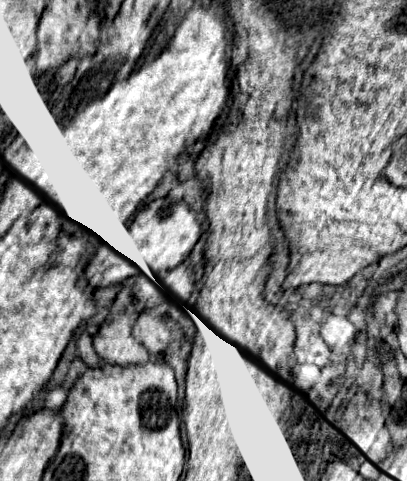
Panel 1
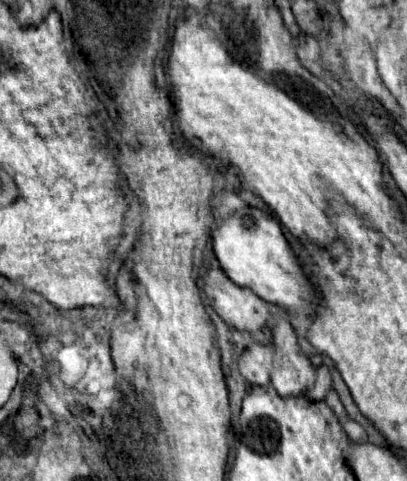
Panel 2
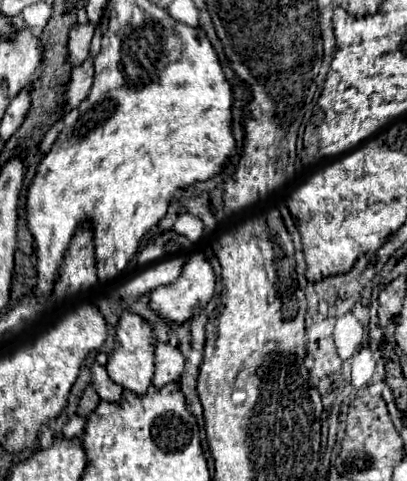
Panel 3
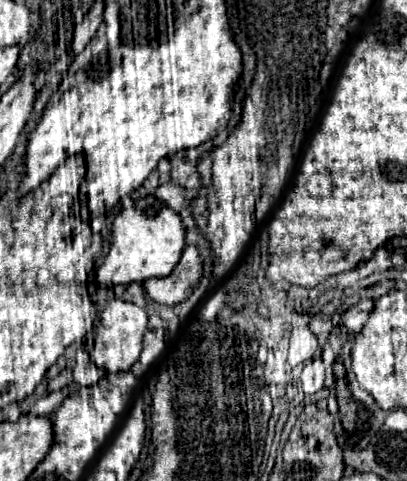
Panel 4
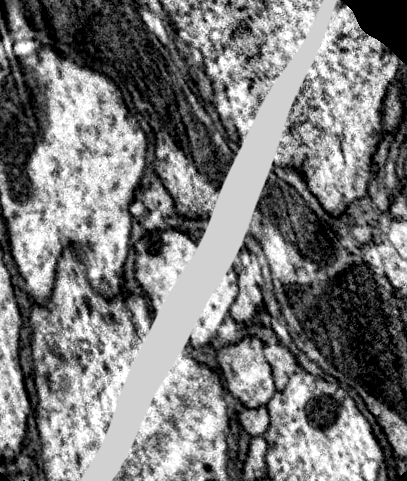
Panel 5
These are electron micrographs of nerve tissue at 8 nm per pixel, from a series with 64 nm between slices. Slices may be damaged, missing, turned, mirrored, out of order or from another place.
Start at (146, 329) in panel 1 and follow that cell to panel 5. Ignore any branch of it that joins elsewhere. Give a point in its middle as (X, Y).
(284, 365)

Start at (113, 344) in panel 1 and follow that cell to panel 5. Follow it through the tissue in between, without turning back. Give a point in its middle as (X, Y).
(249, 377)

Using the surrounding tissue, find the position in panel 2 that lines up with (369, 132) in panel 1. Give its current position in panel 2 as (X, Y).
(39, 159)

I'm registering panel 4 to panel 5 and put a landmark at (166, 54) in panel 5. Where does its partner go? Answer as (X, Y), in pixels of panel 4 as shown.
(312, 91)

